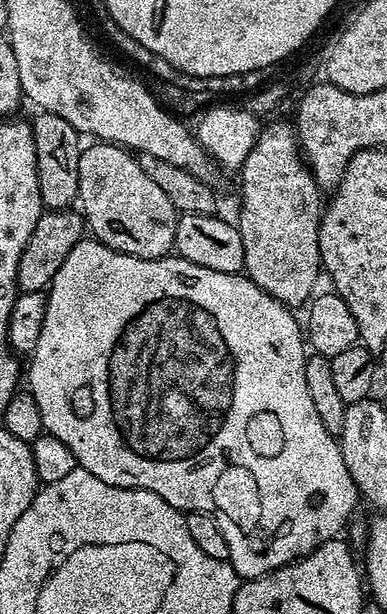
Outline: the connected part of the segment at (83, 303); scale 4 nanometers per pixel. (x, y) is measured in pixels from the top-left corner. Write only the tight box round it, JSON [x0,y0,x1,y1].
[26,238,358,580]

